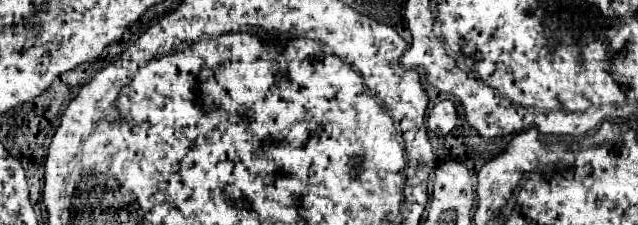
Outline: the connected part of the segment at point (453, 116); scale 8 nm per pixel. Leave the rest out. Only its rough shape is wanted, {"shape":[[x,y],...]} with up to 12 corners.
{"shape":[[453,101],[437,103],[427,127],[435,135],[447,135],[457,125]]}

